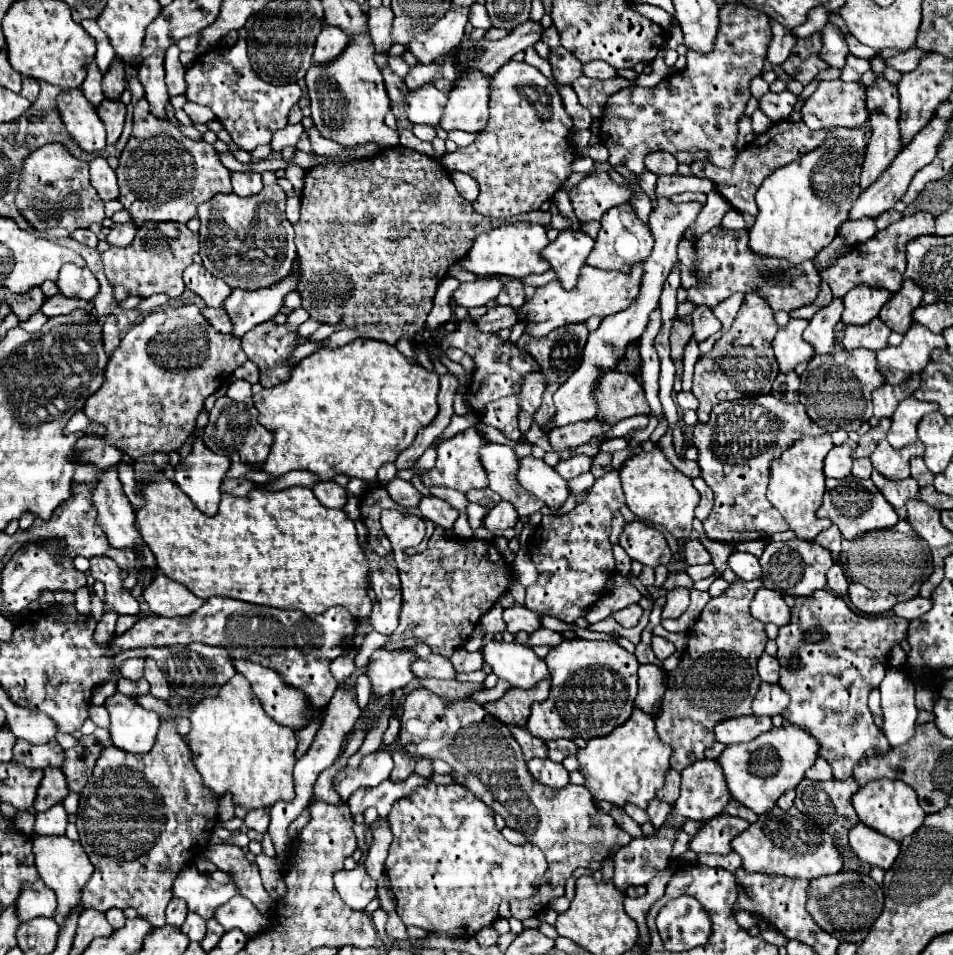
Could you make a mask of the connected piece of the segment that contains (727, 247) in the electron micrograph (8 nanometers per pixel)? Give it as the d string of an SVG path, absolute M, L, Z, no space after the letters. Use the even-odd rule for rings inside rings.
M715 226L703 236L695 238L693 246L697 254L697 286L687 290L687 300L693 304L715 308L719 302L729 298L731 292L757 292L763 300L767 300L773 312L791 312L795 308L811 304L819 294L821 276L811 262L791 266L785 260L757 256L749 248L749 234L745 230L725 230L721 226ZM779 270L785 270L785 276L781 280Z

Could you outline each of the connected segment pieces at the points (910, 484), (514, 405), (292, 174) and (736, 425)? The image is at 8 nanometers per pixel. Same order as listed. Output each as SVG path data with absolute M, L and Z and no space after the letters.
M873 470L871 480L881 490L881 494L889 500L889 504L895 508L895 512L899 514L899 518L905 520L907 518L905 502L909 498L917 498L919 484L913 478L907 478L907 480L889 480L889 478L883 478L883 474L879 474L877 470Z
M505 396L491 402L483 414L483 422L497 428L509 440L521 440L521 432L517 426L519 412L519 396Z
M289 166L287 170L285 170L285 178L293 184L293 190L295 192L301 192L303 190L303 170L301 168L297 168L297 166Z
M759 394L759 396L747 396L733 402L721 402L711 410L711 418L707 424L697 424L693 430L693 444L699 450L697 464L701 468L701 478L707 482L707 486L713 492L715 506L711 510L709 520L705 520L705 528L713 530L713 538L717 542L725 544L737 544L743 540L761 540L769 538L775 532L789 530L785 518L767 502L765 490L769 484L769 466L775 458L783 454L793 442L797 442L801 436L819 436L823 430L807 418L807 412L803 410L803 404L787 404L773 394Z

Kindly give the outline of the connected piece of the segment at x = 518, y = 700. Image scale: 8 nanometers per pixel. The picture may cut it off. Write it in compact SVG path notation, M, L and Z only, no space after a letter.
M545 678L543 682L537 682L529 690L511 688L501 700L485 704L485 710L495 720L499 720L499 722L503 722L507 726L521 726L523 728L527 724L527 718L529 718L529 712L531 712L531 704L547 700L549 688L551 688L551 680L549 678Z

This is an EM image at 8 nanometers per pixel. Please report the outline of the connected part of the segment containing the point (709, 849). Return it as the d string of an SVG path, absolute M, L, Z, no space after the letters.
M719 814L719 818L711 818L703 824L703 828L693 836L689 848L695 854L729 854L731 840L749 828L749 822L743 818L733 818L727 814Z

